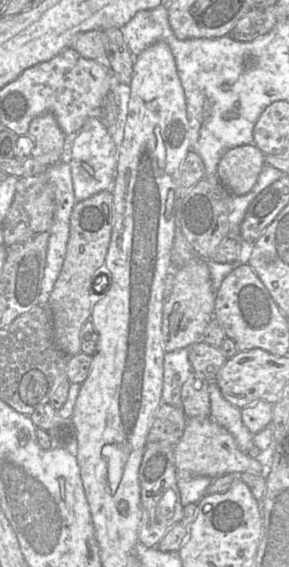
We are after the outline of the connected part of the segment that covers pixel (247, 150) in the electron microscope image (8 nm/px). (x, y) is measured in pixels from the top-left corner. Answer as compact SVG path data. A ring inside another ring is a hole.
M255 144L240 145L222 155L216 176L231 195L241 196L254 187L264 164L265 154Z

